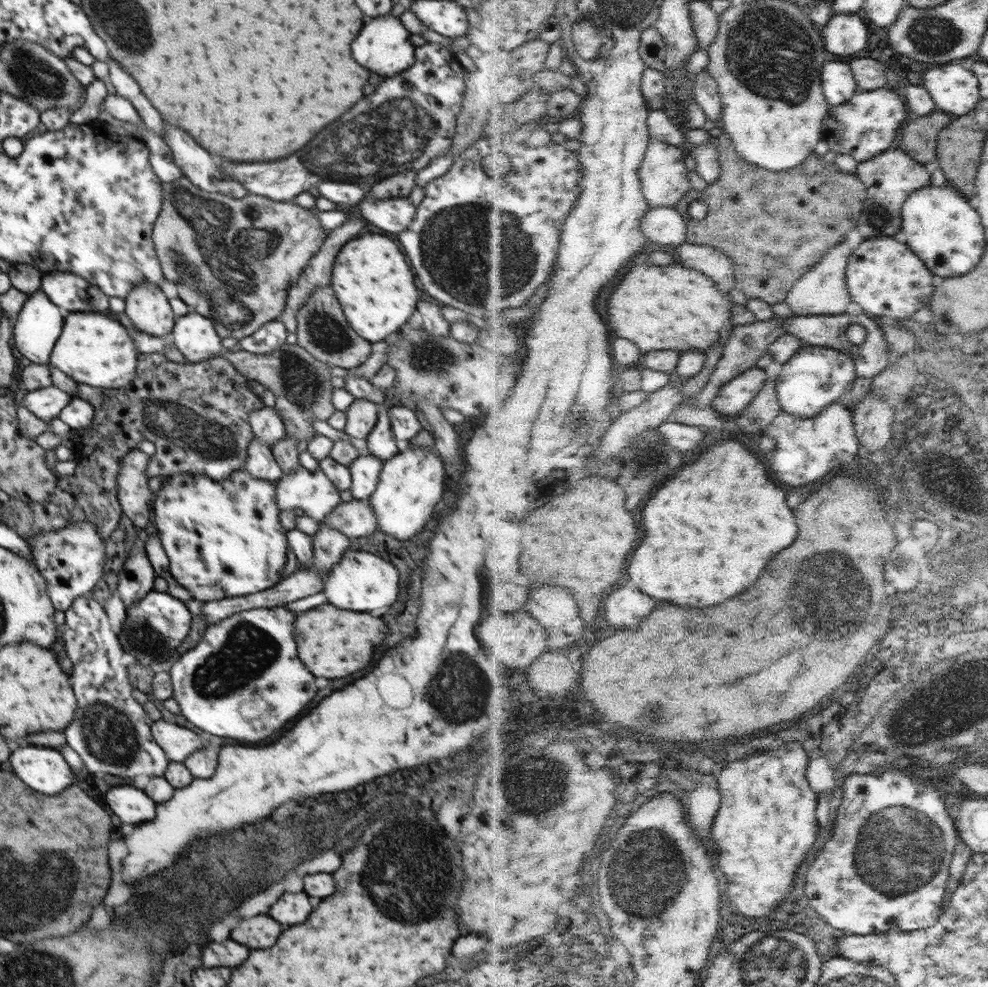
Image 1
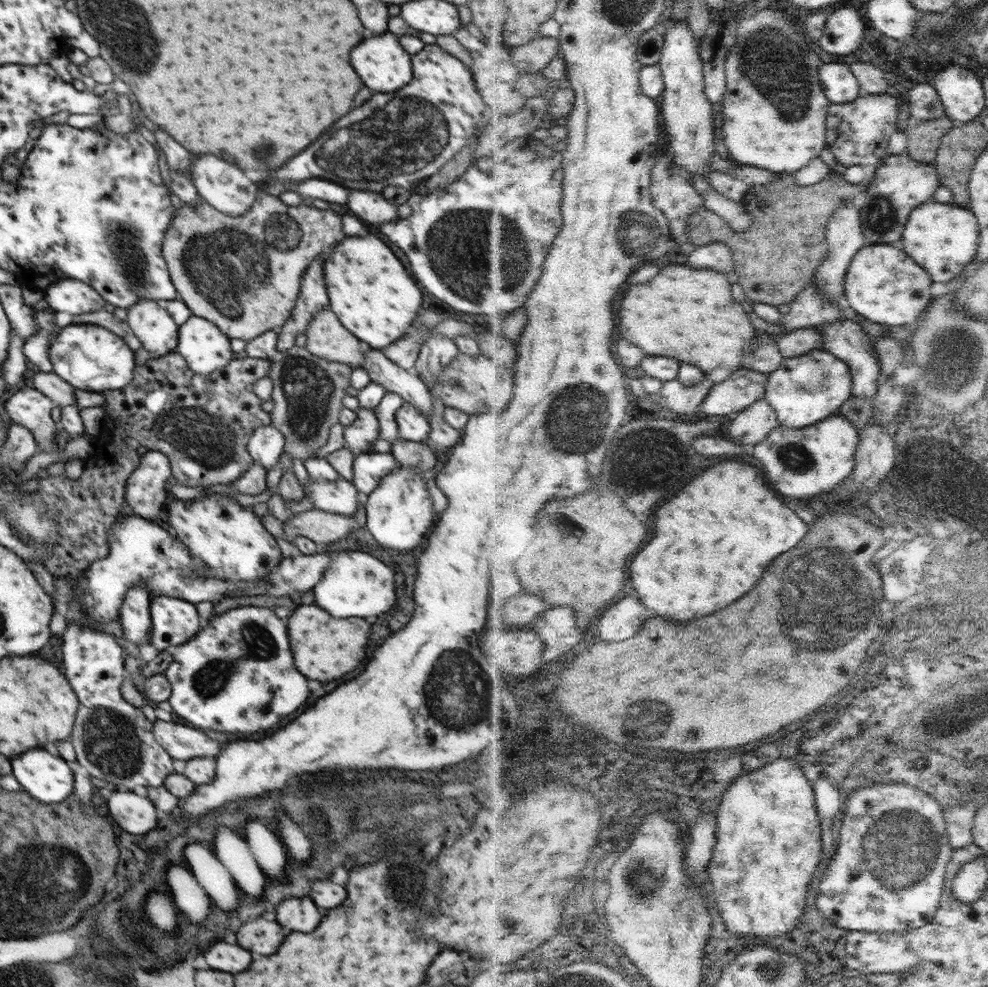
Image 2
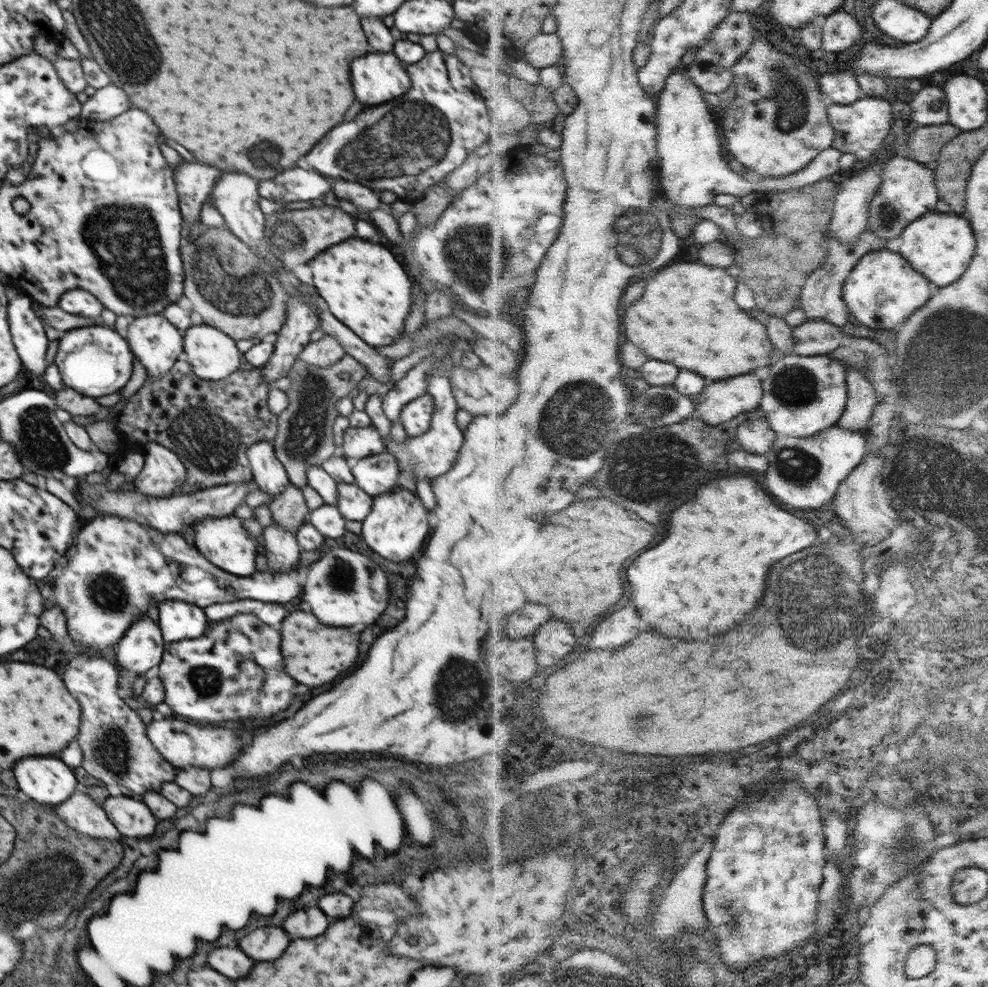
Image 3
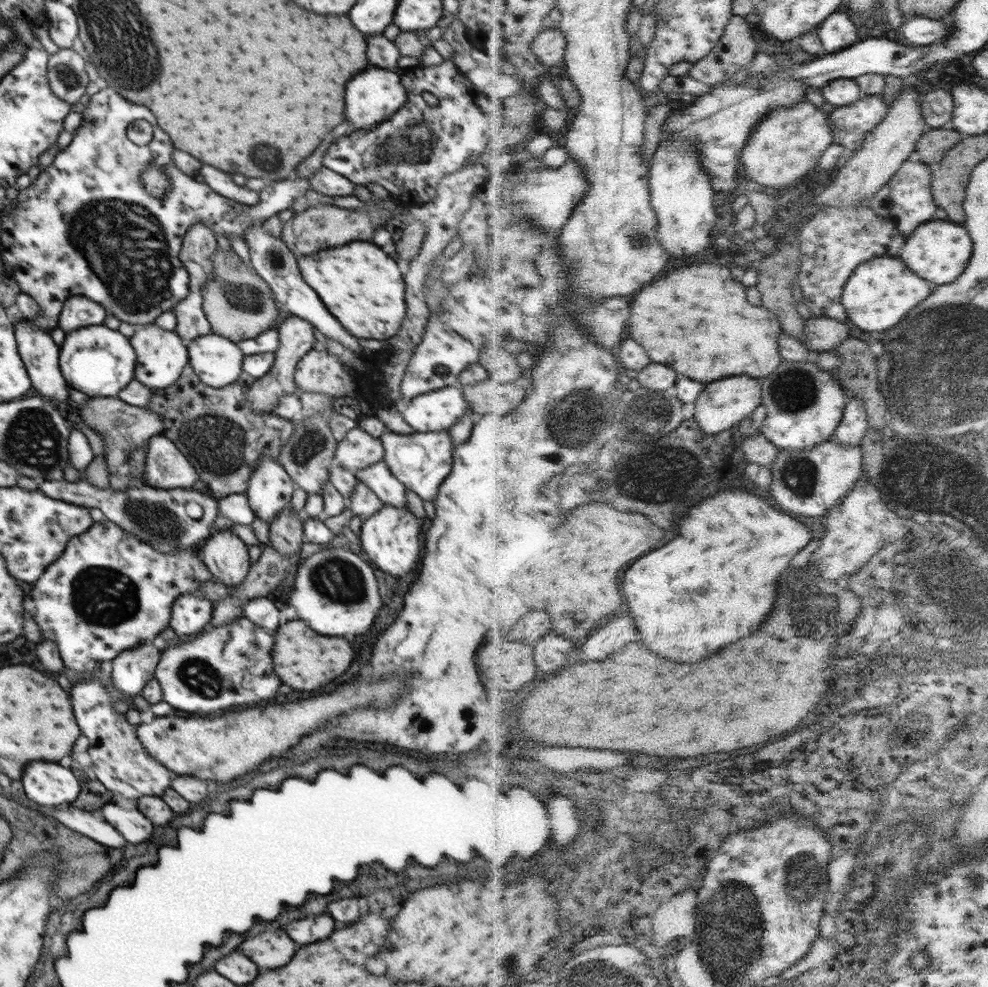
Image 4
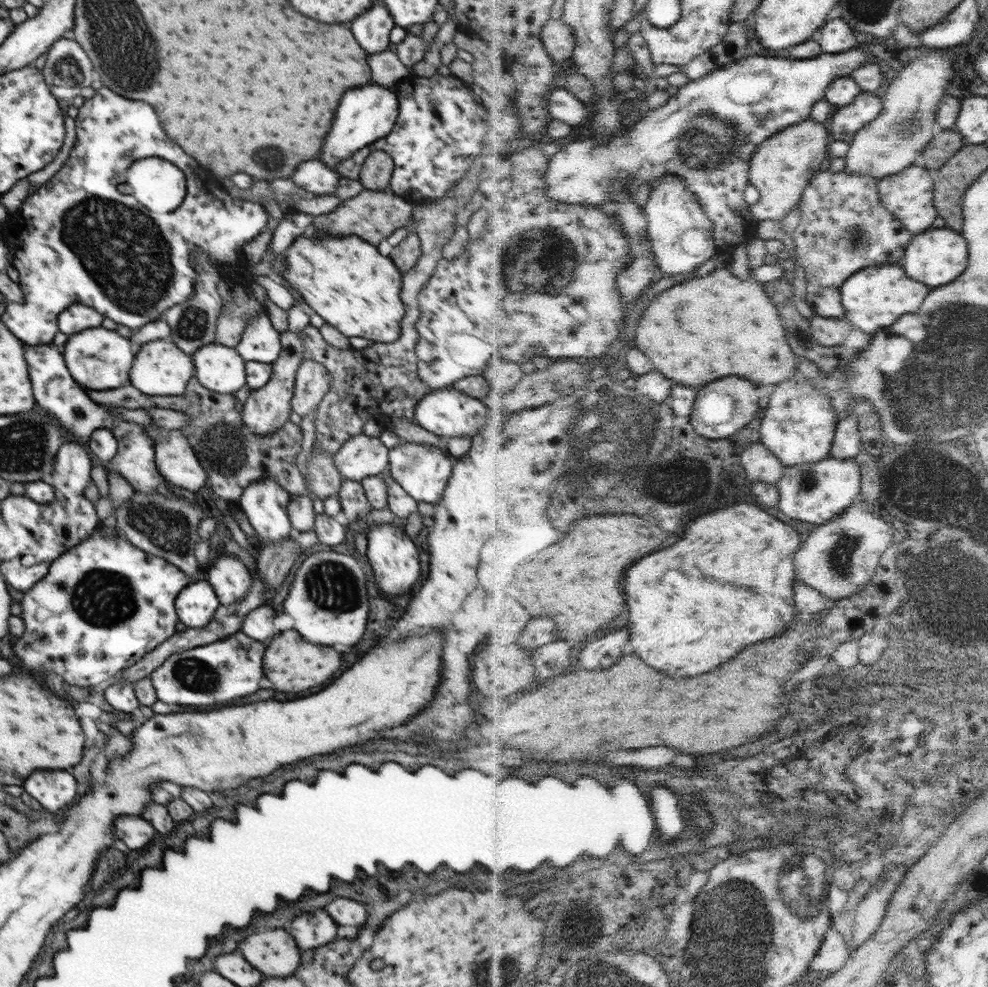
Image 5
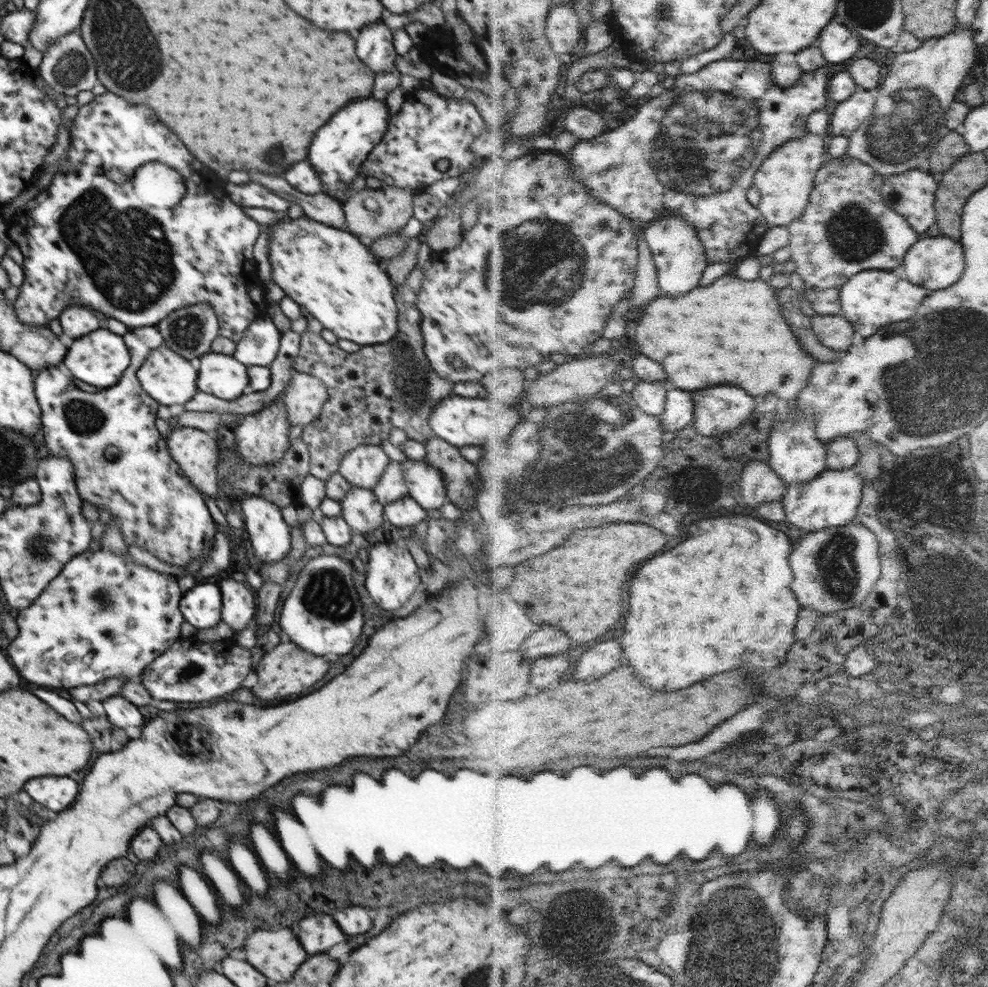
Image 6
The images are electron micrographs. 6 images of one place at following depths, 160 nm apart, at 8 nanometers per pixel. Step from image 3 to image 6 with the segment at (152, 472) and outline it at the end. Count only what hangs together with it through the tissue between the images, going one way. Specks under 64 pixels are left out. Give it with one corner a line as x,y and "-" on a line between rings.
180,426
173,429
168,437
168,454
174,458
182,474
198,492
217,497
220,488
218,463
219,444
207,432

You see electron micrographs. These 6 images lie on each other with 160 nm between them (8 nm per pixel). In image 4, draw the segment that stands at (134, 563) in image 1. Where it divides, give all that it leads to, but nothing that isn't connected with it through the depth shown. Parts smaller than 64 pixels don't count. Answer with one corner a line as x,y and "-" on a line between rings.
143,642
136,648
121,652
113,661
111,672
113,685
117,688
116,696
135,696
141,694
143,686
154,676
161,652
152,642

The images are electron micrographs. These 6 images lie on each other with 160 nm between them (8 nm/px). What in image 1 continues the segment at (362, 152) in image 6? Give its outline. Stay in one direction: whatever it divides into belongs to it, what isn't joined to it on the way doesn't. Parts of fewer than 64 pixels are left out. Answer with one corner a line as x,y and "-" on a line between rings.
391,13
382,18
374,18
360,30
358,38
352,42
352,58
380,76
396,76
414,64
415,47
410,40
411,36
401,19
395,18

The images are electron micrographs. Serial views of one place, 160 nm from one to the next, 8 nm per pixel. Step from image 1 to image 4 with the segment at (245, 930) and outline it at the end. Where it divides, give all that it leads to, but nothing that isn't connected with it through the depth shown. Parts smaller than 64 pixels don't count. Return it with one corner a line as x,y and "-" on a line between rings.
284,930
262,932
246,942
242,942
240,950
260,968
282,968
296,954
298,946
288,938

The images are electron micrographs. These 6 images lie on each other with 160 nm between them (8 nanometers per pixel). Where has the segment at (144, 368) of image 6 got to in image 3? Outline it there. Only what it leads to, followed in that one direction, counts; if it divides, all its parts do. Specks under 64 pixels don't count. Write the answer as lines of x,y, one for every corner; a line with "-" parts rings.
146,314
129,324
127,343
149,376
162,376
183,357
183,332
164,315

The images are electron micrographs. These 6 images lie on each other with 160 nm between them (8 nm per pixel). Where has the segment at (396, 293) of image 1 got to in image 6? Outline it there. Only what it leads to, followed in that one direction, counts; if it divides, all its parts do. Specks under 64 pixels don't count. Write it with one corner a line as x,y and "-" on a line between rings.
285,216
273,225
266,226
269,226
267,247
273,282
282,288
286,298
289,296
304,306
310,315
319,320
323,327
332,330
339,339
360,346
382,345
397,335
399,314
392,296
396,286
386,276
386,272
380,270
378,260
370,254
370,250
358,242
357,235
316,222
310,217
291,219

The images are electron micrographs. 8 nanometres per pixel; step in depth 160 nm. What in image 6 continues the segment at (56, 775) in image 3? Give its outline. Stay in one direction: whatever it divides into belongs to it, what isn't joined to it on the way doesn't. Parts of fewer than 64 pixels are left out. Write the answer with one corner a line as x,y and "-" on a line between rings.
32,778
24,790
34,801
54,812
66,810
78,796
78,782
72,778

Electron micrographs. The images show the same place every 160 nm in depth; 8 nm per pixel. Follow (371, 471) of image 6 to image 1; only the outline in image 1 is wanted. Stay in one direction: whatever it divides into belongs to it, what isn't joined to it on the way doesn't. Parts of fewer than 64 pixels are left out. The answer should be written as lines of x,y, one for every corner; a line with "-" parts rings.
355,398
345,413
345,433
355,440
367,440
367,436
377,423
379,405
364,398

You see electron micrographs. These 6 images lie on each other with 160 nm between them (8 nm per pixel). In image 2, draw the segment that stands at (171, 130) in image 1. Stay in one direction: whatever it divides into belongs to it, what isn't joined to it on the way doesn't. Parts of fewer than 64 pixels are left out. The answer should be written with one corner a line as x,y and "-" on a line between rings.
194,156
194,162
191,162
190,180
195,184
203,200
228,216
242,216
261,193
258,184
248,180
240,168
216,156

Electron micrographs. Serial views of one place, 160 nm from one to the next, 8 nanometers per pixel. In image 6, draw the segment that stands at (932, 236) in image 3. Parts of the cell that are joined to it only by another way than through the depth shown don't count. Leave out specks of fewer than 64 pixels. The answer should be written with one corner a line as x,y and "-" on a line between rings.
926,236
908,253
904,272
912,282
928,290
956,284
964,272
964,248
948,236

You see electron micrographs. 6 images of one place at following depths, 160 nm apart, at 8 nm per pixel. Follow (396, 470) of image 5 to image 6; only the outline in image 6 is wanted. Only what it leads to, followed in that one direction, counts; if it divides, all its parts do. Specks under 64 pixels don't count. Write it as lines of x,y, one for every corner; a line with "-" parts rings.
427,458
422,461
407,460
400,463
409,497
425,511
442,508
449,502
446,483
442,472
428,465

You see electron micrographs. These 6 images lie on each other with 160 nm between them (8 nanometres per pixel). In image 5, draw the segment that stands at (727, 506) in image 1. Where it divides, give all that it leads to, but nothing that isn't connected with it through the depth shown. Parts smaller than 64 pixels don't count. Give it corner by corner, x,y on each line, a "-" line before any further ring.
750,502
698,518
688,528
684,540
640,560
628,574
626,592
632,624
636,624
628,628
636,652
650,662
650,666
674,678
686,678
718,670
728,660
736,658
746,646
786,634
798,613
794,560
797,560
803,544
800,532
794,526

